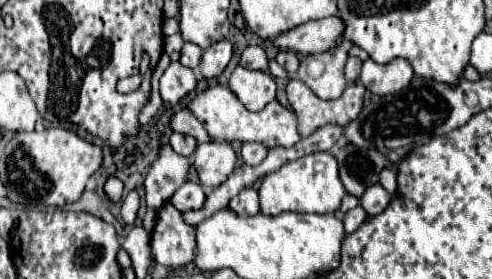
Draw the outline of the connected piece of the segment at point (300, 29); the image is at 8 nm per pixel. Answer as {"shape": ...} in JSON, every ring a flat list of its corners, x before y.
{"shape":[[326,17,320,21,308,21,294,29,288,29,270,39,270,43,278,49,290,49,298,55,314,55,336,47,342,37,344,25,338,17]]}

